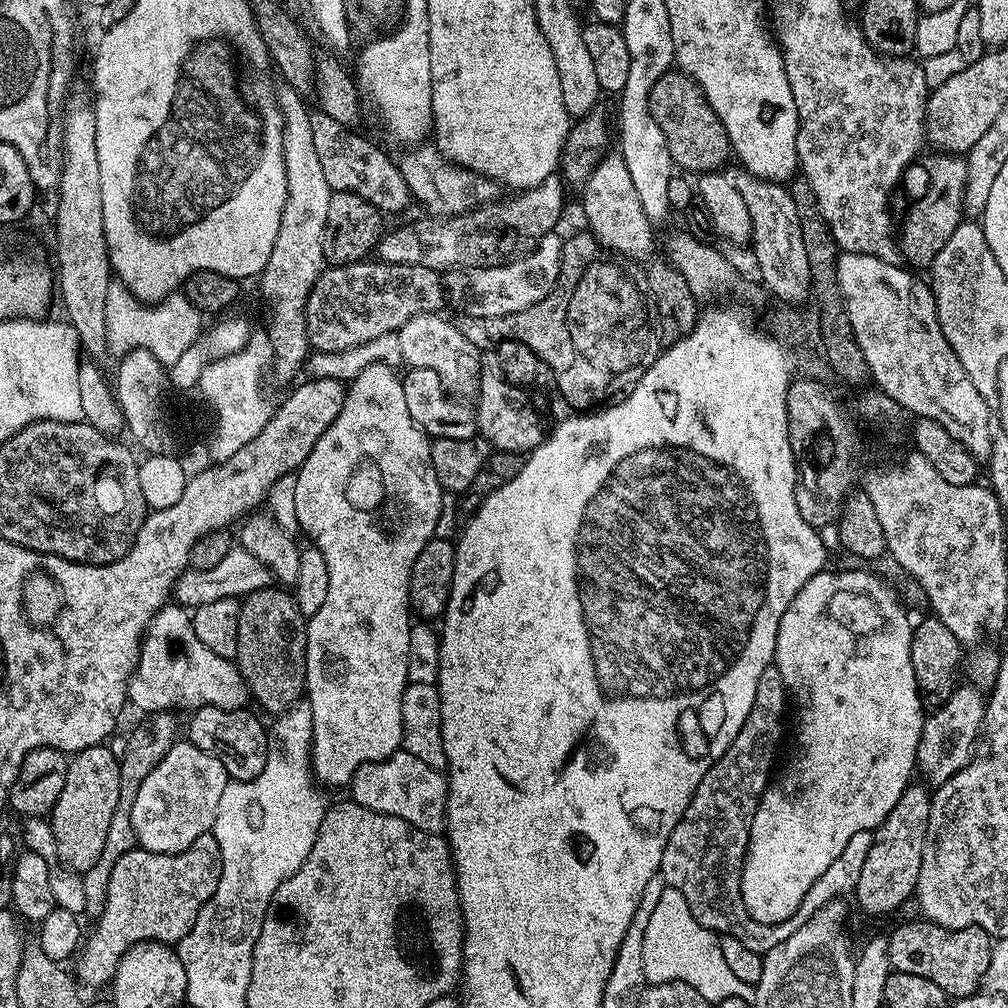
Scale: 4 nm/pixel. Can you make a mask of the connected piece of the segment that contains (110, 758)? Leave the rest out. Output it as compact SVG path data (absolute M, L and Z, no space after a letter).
M95 744L69 759L62 794L58 794L58 802L54 802L50 813L54 842L63 867L83 874L102 858L102 846L106 846L106 834L110 834L110 818L114 818L114 806L118 806L119 777L117 753L104 744Z

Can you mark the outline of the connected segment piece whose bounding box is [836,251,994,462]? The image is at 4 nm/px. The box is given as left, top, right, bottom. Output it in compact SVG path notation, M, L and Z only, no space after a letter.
M841 251L836 257L838 290L844 299L846 318L862 350L862 358L866 358L871 383L876 383L873 385L899 404L905 413L913 412L913 417L938 422L938 426L942 426L950 438L962 442L962 446L966 446L977 461L987 461L992 449L990 426L994 423L993 411L982 394L978 394L974 382L970 382L966 370L962 370L962 362L958 362L958 354L954 354L950 342L946 342L946 334L942 334L942 326L938 322L931 287L911 274L916 275L907 267L891 264L870 254Z

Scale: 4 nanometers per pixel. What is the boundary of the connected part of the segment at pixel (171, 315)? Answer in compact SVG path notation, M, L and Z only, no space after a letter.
M115 278L106 290L106 342L109 353L116 358L141 348L150 350L160 364L171 366L182 358L182 354L186 354L186 350L190 350L195 340L200 339L200 319L200 309L195 308L183 294L173 294L155 302L141 302L137 296L130 294L122 281Z

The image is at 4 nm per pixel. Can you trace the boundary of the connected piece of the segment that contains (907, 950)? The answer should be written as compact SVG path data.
M923 918L898 925L891 930L888 940L889 958L895 971L930 978L948 998L977 995L986 966L990 966L994 943L993 937L981 928L947 928Z

